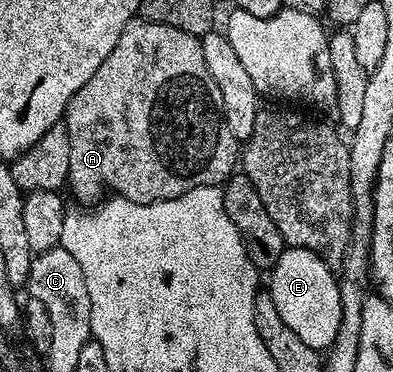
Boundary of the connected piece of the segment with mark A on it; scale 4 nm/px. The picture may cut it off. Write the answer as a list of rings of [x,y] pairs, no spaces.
[[[142,17],[133,18],[129,21],[129,25],[125,25],[121,38],[117,40],[117,45],[113,45],[113,53],[109,53],[109,57],[101,61],[97,73],[93,73],[93,77],[89,77],[89,81],[85,81],[85,85],[81,85],[77,93],[73,93],[67,106],[65,126],[69,133],[67,187],[83,202],[80,203],[83,205],[98,204],[108,193],[114,193],[134,203],[156,203],[162,199],[176,199],[179,195],[189,193],[189,189],[217,187],[231,178],[241,155],[240,140],[235,139],[233,133],[230,132],[229,125],[226,124],[221,91],[213,77],[210,76],[200,40],[181,29],[173,29],[173,25],[161,25]]]

